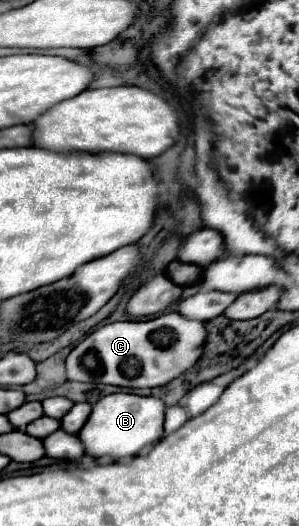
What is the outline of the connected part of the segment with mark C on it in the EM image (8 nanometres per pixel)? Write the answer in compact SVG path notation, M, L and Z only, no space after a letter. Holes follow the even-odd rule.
M176 312L162 314L146 322L112 322L92 334L88 334L66 358L66 376L68 380L78 382L96 382L96 384L114 384L122 388L154 388L164 386L172 378L180 376L202 354L206 328L204 322L188 320ZM166 348L178 348L178 358L172 358L172 368L164 370L158 362L158 356Z

